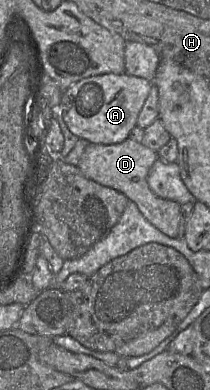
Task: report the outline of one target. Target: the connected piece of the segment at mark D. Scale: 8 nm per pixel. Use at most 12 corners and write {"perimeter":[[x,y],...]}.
{"perimeter":[[129,137],[90,143],[77,167],[178,237],[181,204],[148,184],[156,151]]}

